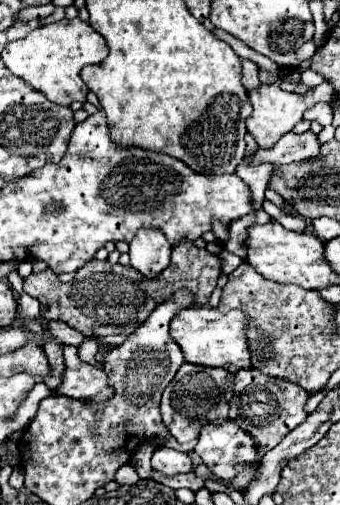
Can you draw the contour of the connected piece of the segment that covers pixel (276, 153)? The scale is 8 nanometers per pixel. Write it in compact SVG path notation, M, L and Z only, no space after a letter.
M288 132L272 148L258 148L244 162L248 162L250 166L258 166L266 162L268 164L290 164L298 160L316 158L318 150L320 150L320 142L316 140L314 132L306 132L306 134Z

